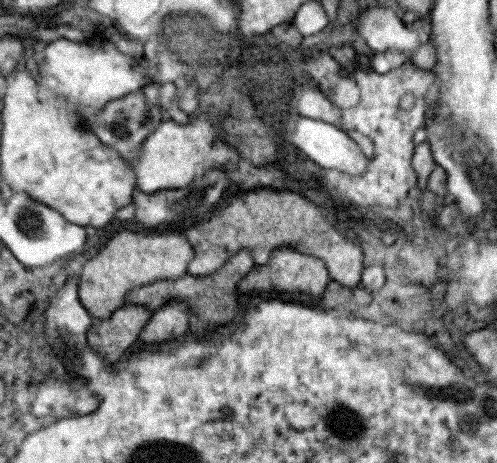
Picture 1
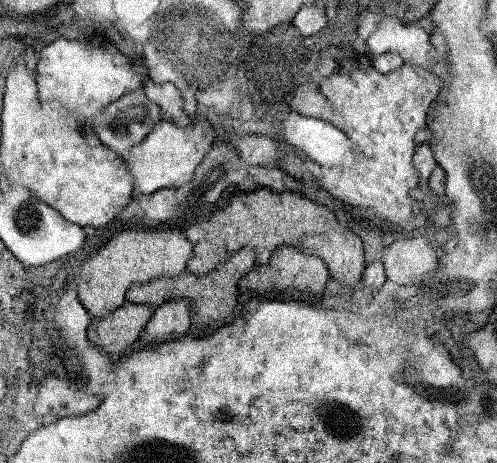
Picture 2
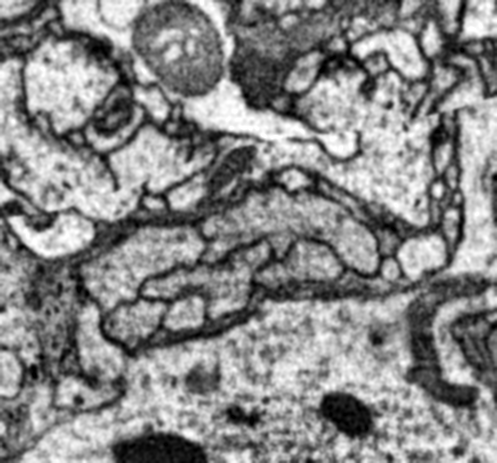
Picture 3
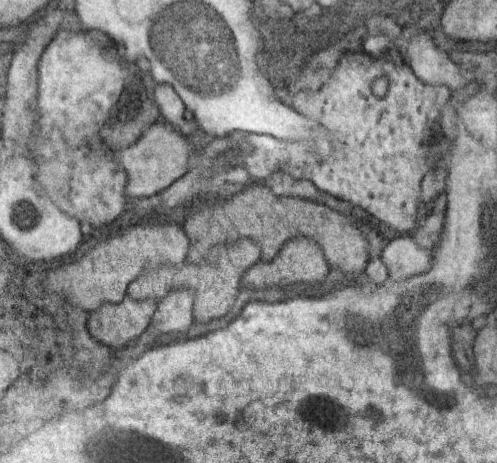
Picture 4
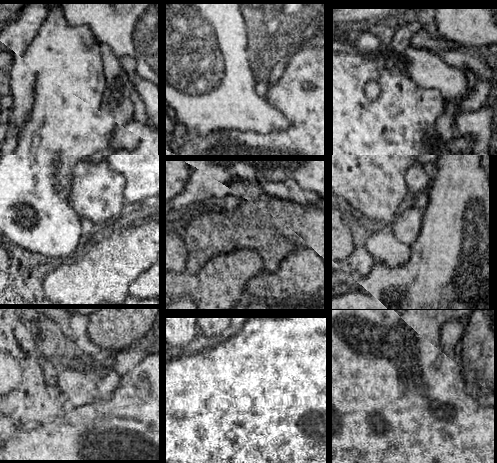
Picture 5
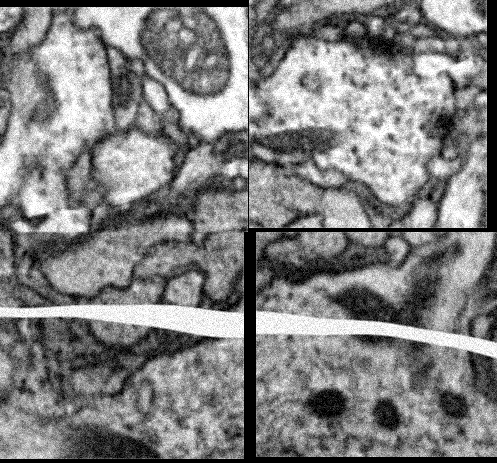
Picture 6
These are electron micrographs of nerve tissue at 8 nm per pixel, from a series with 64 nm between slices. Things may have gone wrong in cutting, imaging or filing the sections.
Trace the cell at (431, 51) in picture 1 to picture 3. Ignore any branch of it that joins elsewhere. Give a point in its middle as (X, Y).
(433, 43)

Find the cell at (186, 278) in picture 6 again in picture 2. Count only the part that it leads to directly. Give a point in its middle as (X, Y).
(174, 318)

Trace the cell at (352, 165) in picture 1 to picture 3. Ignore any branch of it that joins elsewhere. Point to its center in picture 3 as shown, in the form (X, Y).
(179, 36)

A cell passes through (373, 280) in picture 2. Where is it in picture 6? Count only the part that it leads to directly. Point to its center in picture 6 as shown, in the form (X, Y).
(398, 246)

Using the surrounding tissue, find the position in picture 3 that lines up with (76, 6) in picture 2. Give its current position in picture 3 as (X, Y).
(62, 9)

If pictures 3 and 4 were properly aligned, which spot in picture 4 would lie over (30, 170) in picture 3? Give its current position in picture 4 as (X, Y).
(44, 167)

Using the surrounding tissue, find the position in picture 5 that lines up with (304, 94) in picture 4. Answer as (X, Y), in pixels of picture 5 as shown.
(287, 91)

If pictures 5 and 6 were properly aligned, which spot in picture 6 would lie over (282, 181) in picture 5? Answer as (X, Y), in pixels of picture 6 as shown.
(300, 162)

